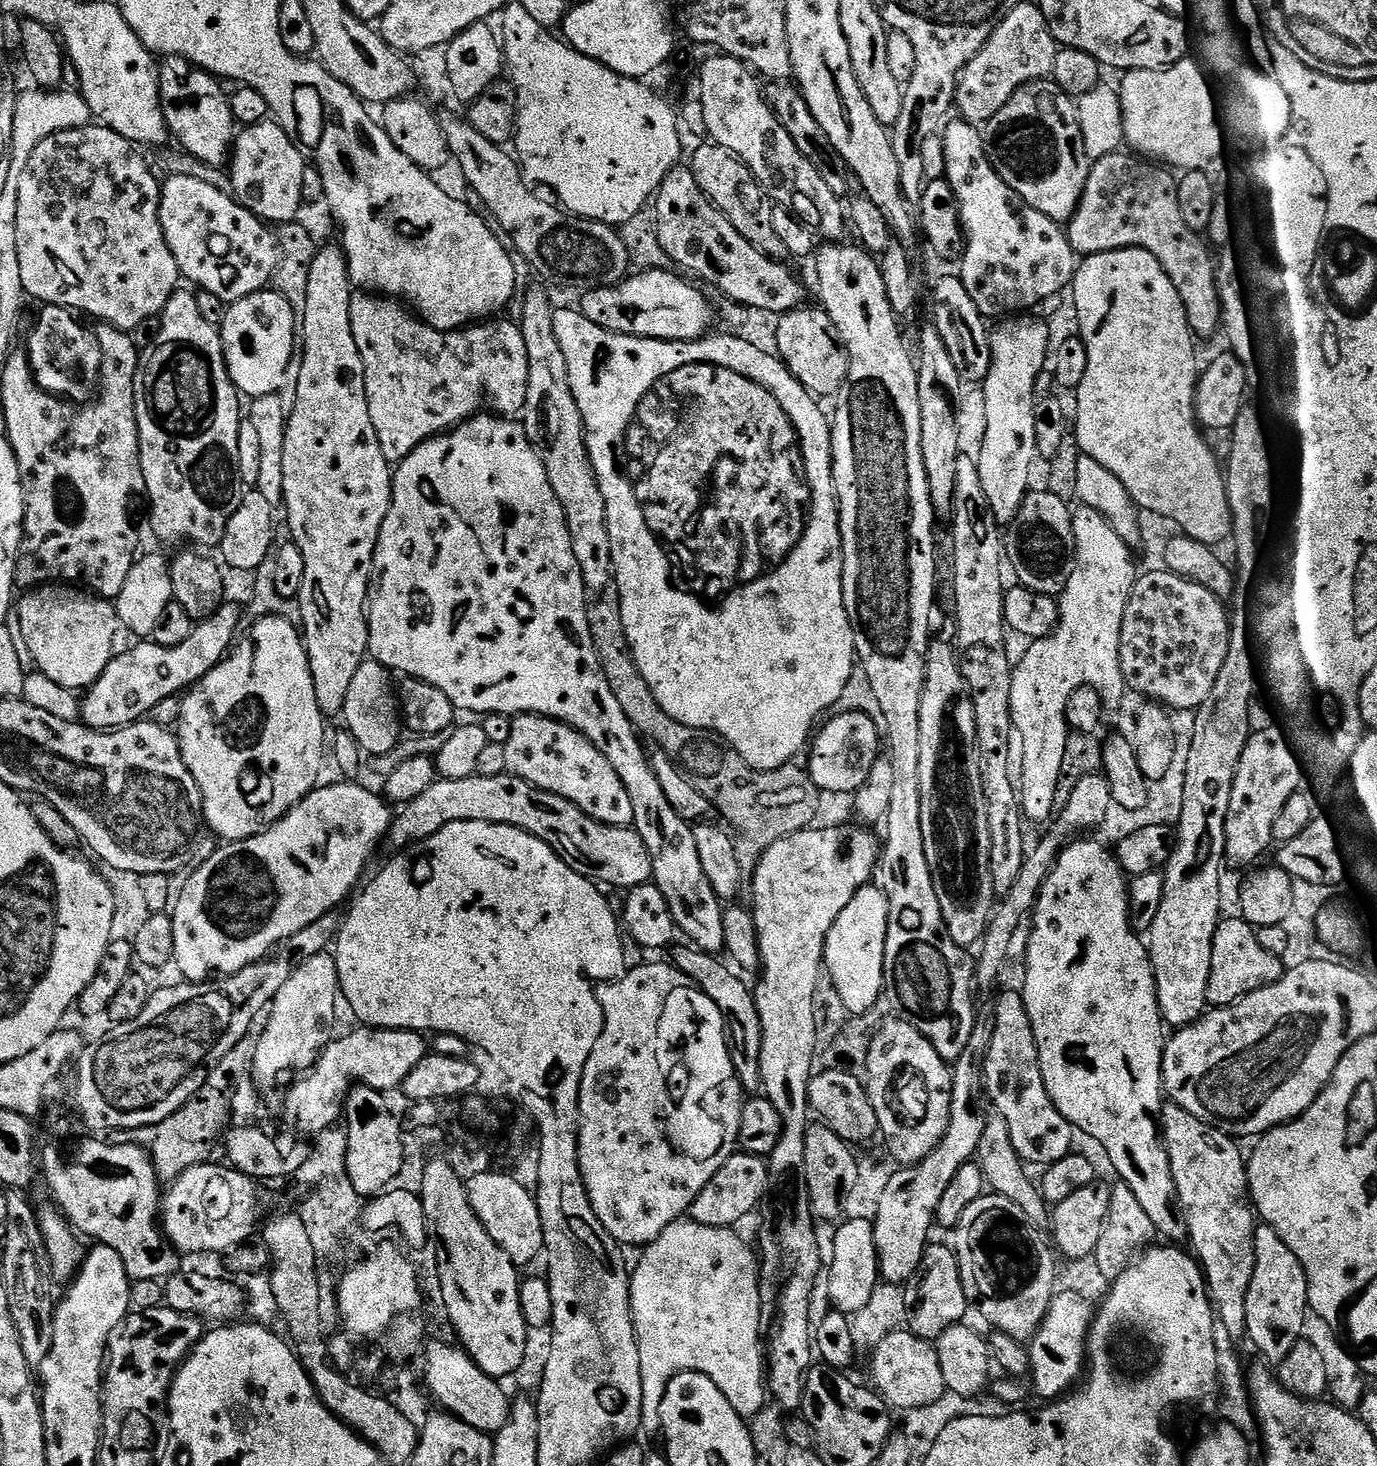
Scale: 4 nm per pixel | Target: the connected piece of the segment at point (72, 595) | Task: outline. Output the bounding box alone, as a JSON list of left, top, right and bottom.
[18,586,122,690]

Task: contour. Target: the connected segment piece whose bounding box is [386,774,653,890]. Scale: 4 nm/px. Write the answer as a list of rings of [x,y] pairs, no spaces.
[[[511,774],[437,779],[416,800],[395,813],[386,840],[389,845],[393,844],[393,849],[404,850],[413,842],[438,834],[438,830],[450,822],[490,822],[529,832],[556,851],[570,870],[600,886],[609,884],[612,888],[629,890],[653,879],[651,856],[634,827],[615,828],[599,824],[566,798],[535,788],[530,782]]]

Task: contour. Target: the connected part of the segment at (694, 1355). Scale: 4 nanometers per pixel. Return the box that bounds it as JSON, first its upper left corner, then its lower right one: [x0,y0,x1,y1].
[631,1218,766,1418]

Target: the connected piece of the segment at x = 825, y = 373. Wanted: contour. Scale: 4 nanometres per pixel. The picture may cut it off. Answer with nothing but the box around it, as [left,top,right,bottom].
[775,308,847,396]

